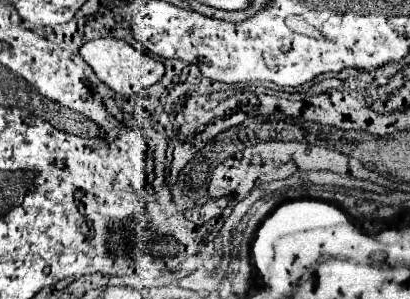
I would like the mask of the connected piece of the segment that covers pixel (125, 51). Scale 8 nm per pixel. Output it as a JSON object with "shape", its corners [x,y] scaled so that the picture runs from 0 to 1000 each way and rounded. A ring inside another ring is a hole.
{"shape":[[[246,124],[246,130],[212,137],[198,157],[198,191],[217,211],[217,224],[232,237],[232,251],[256,284],[266,284],[276,304],[285,304],[295,318],[344,318],[368,284],[378,284],[402,244],[402,224],[388,197],[368,191],[363,177],[344,177],[329,157],[320,157],[315,144],[305,144],[295,130],[276,130],[276,124]]]}

